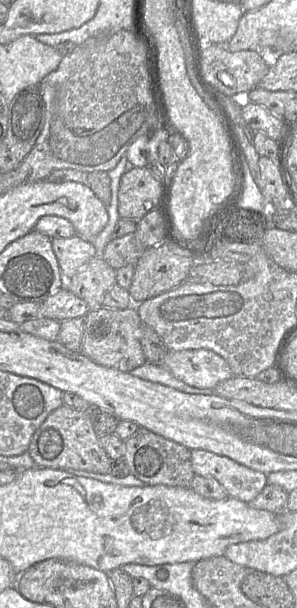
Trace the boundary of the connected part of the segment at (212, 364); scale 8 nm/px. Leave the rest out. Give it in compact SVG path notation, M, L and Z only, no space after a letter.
M206 349L168 351L162 366L178 380L201 389L213 390L219 383L234 376L229 364L221 356Z

